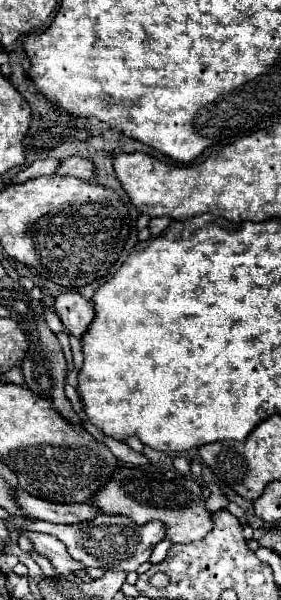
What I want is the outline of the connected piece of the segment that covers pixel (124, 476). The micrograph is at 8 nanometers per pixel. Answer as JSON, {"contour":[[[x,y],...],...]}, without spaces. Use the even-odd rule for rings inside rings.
{"contour":[[[143,465],[141,469],[119,467],[105,487],[91,497],[91,505],[105,515],[125,515],[137,525],[161,521],[167,527],[165,539],[171,543],[191,543],[211,531],[211,513],[205,509],[205,497],[201,495],[199,483],[193,477],[167,479],[165,473],[153,465]]]}

